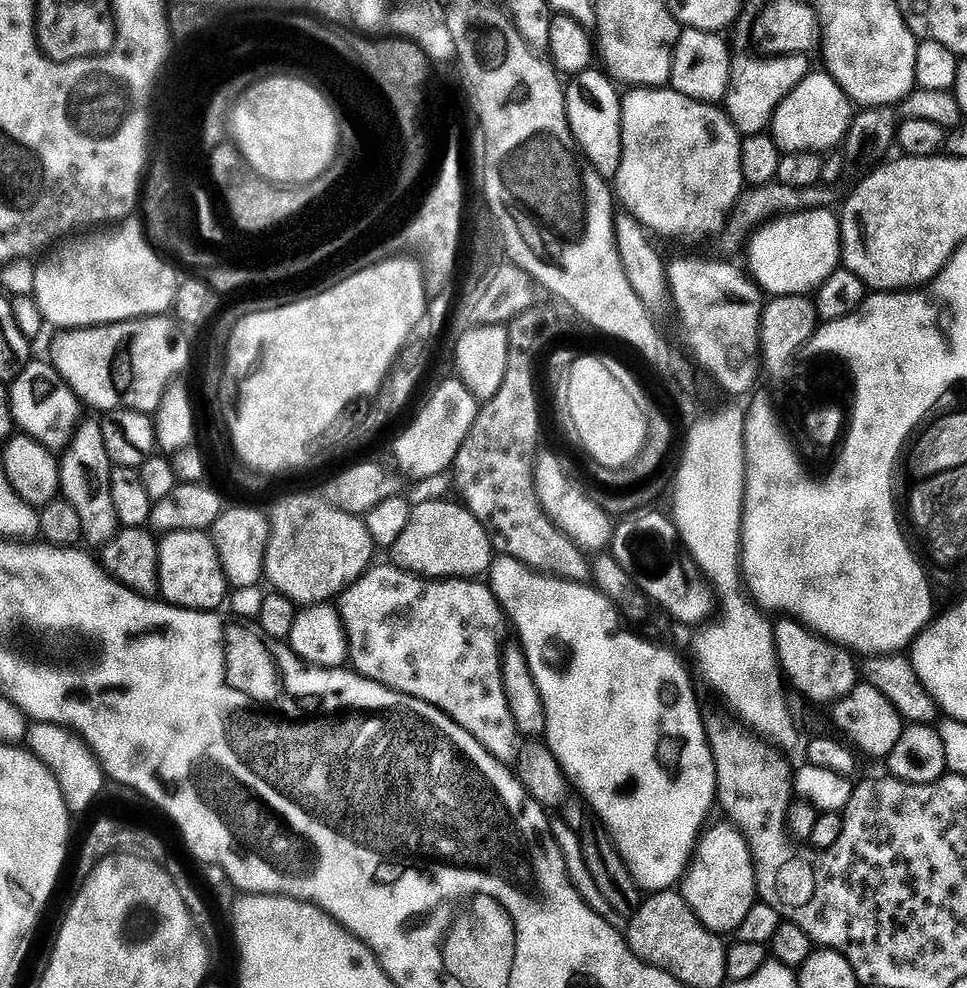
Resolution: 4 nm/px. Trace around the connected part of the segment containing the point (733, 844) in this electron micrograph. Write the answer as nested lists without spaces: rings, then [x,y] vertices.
[[[714,824],[701,835],[696,845],[682,881],[682,895],[705,928],[717,934],[732,934],[742,926],[751,908],[758,903],[756,863],[747,837],[736,824]]]

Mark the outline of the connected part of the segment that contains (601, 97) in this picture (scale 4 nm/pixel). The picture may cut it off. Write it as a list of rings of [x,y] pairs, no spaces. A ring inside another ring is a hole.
[[[589,70],[571,77],[566,88],[566,110],[572,136],[594,170],[605,180],[615,181],[622,162],[622,96],[597,70]]]

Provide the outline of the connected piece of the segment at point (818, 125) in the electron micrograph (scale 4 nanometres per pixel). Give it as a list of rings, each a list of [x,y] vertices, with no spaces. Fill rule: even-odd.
[[[813,71],[775,112],[770,134],[781,151],[791,151],[794,145],[806,145],[807,151],[823,153],[824,148],[832,148],[835,144],[837,147],[847,136],[853,115],[854,105],[837,80],[829,76],[827,71]],[[816,103],[820,103],[821,108]],[[792,140],[796,144],[792,144]]]

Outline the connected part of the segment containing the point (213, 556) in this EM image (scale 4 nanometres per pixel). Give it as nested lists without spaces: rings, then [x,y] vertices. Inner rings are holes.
[[[203,531],[168,532],[159,541],[160,545],[160,590],[159,595],[169,604],[177,608],[189,608],[191,612],[216,612],[219,604],[229,599],[230,585],[224,577],[216,547],[212,545],[211,535]]]

